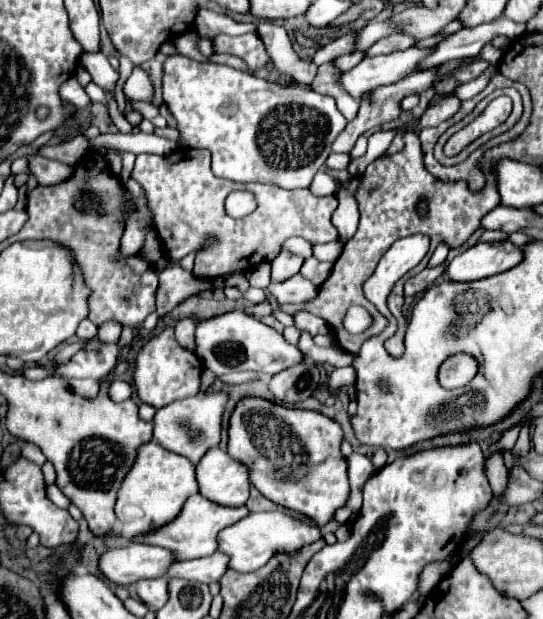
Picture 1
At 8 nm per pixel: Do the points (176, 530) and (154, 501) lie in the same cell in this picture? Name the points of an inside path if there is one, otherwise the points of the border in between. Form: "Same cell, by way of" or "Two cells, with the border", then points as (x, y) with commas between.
Two cells, with the border (132, 538), (171, 522), (177, 516), (177, 513), (180, 513), (181, 507), (184, 507), (185, 499), (188, 499), (189, 495), (198, 493)

